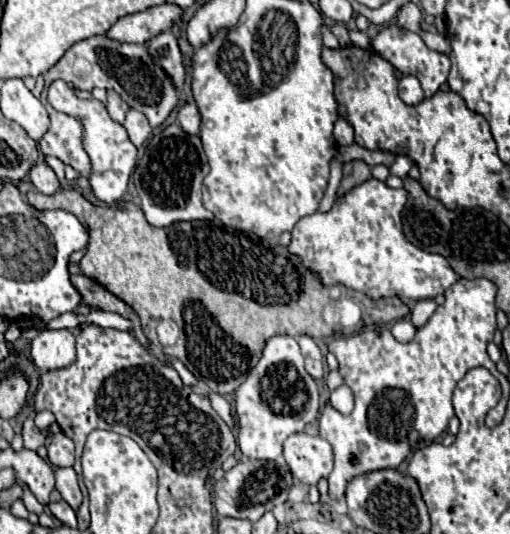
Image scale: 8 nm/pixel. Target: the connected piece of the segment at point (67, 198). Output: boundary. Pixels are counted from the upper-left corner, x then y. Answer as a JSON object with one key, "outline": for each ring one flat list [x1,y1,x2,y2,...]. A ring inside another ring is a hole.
{"outline":[[62,188,62,190,58,190,58,192,56,192,56,194,52,194,52,196,46,196,46,194,40,194,40,192,30,192,30,194,28,194,28,202,30,202,30,204,32,204,32,206,34,206,34,208,36,208,36,210,56,210,56,208,58,208,58,210,66,210,66,212,72,212,72,214,74,214,74,216,76,216,76,218,78,218,78,220,80,220,80,222,82,222,82,224,84,224,84,226,88,226,88,232,90,232,90,242,88,242,88,248,86,248,86,254,84,254,84,258,82,258,82,260,80,260,80,270,82,270,82,274,86,274,86,276,90,276,90,278,94,278,94,280,98,280,98,282,100,282,100,284,102,284,102,286,104,286,104,288,108,288,108,290,110,290,110,292,112,292,112,294,114,294,114,296,118,296,118,298,120,298,120,300,124,300,124,302,126,302,126,304,128,304,128,306,130,306,130,308,132,308,132,310,134,310,134,312,136,312,136,314,138,314,138,318,140,318,140,322,142,322,142,330,144,330,144,334,146,334,146,338,148,338,148,340,150,340,150,344,154,344,154,346,156,346,156,348,158,348,158,350,162,350,162,352,164,352,164,354,166,354,166,356,170,356,170,358,178,358,178,360,182,360,182,362,184,362,184,366,186,366,186,368,188,368,188,370,190,370,190,372,192,372,192,374,194,374,194,376,196,376,196,378,198,378,198,380,200,380,200,382,202,382,202,384,204,384,204,386,206,386,206,388,208,388,208,390,212,390,212,392,216,392,216,394,222,394,222,396,226,396,226,394,232,394,232,392,236,392,236,388,238,388,238,386,240,386,240,384,242,384,242,382,244,382,244,376,246,376,246,372,248,372,248,370,250,370,250,368,252,368,252,366,256,366,256,364,258,364,258,360,260,360,260,352,262,352,262,350,264,350,264,344,266,344,266,342,268,342,268,338,272,338,272,336,278,336,278,334,288,334,288,336,298,336,298,334,306,334,306,336,312,336,312,338,326,338,326,336,330,336,330,334,334,334,334,332,332,332,332,328,330,328,330,326,328,326,328,324,326,324,326,322,324,322,324,320,322,320,322,308,324,308,324,306,326,306,326,302,328,302,328,296,326,296,326,294,328,294,328,288,326,288,326,286,324,286,324,284,320,284,320,278,318,278,318,276,316,276,316,272,308,272,308,268,304,268,304,264,302,264,302,268,292,268,292,260,288,260,288,256,290,256,290,252,288,252,288,248,286,248,286,246,282,246,282,244,280,244,280,240,260,240,260,236,252,236,252,232,240,232,240,230,234,230,234,228,228,228,228,226,222,226,222,224,218,224,218,222,212,222,212,220,206,220,206,222,178,222,178,224,172,224,172,226,170,226,170,228,154,228,154,226,150,226,150,224,148,224,148,222,146,222,146,218,144,218,144,212,142,212,142,208,140,208,140,206,136,206,136,204,132,204,132,202,120,202,120,204,118,204,118,206,104,206,104,208,102,208,102,206,94,206,94,204,90,204,90,202,88,202,88,200,86,200,86,198,84,198,84,196,82,196,82,194,80,194,80,192,76,192,76,190,72,190,72,188],[164,318,170,318,170,320,174,320,174,322,176,322,176,324,178,324,178,326,180,326,180,330,182,330,182,336,180,336,180,340,178,340,178,344,176,344,176,346,174,346,174,348,162,348,162,346,160,346,160,344,158,344,158,342,156,342,156,336,154,336,154,328,152,328,152,326,154,326,154,322,158,322,158,320,164,320]]}

